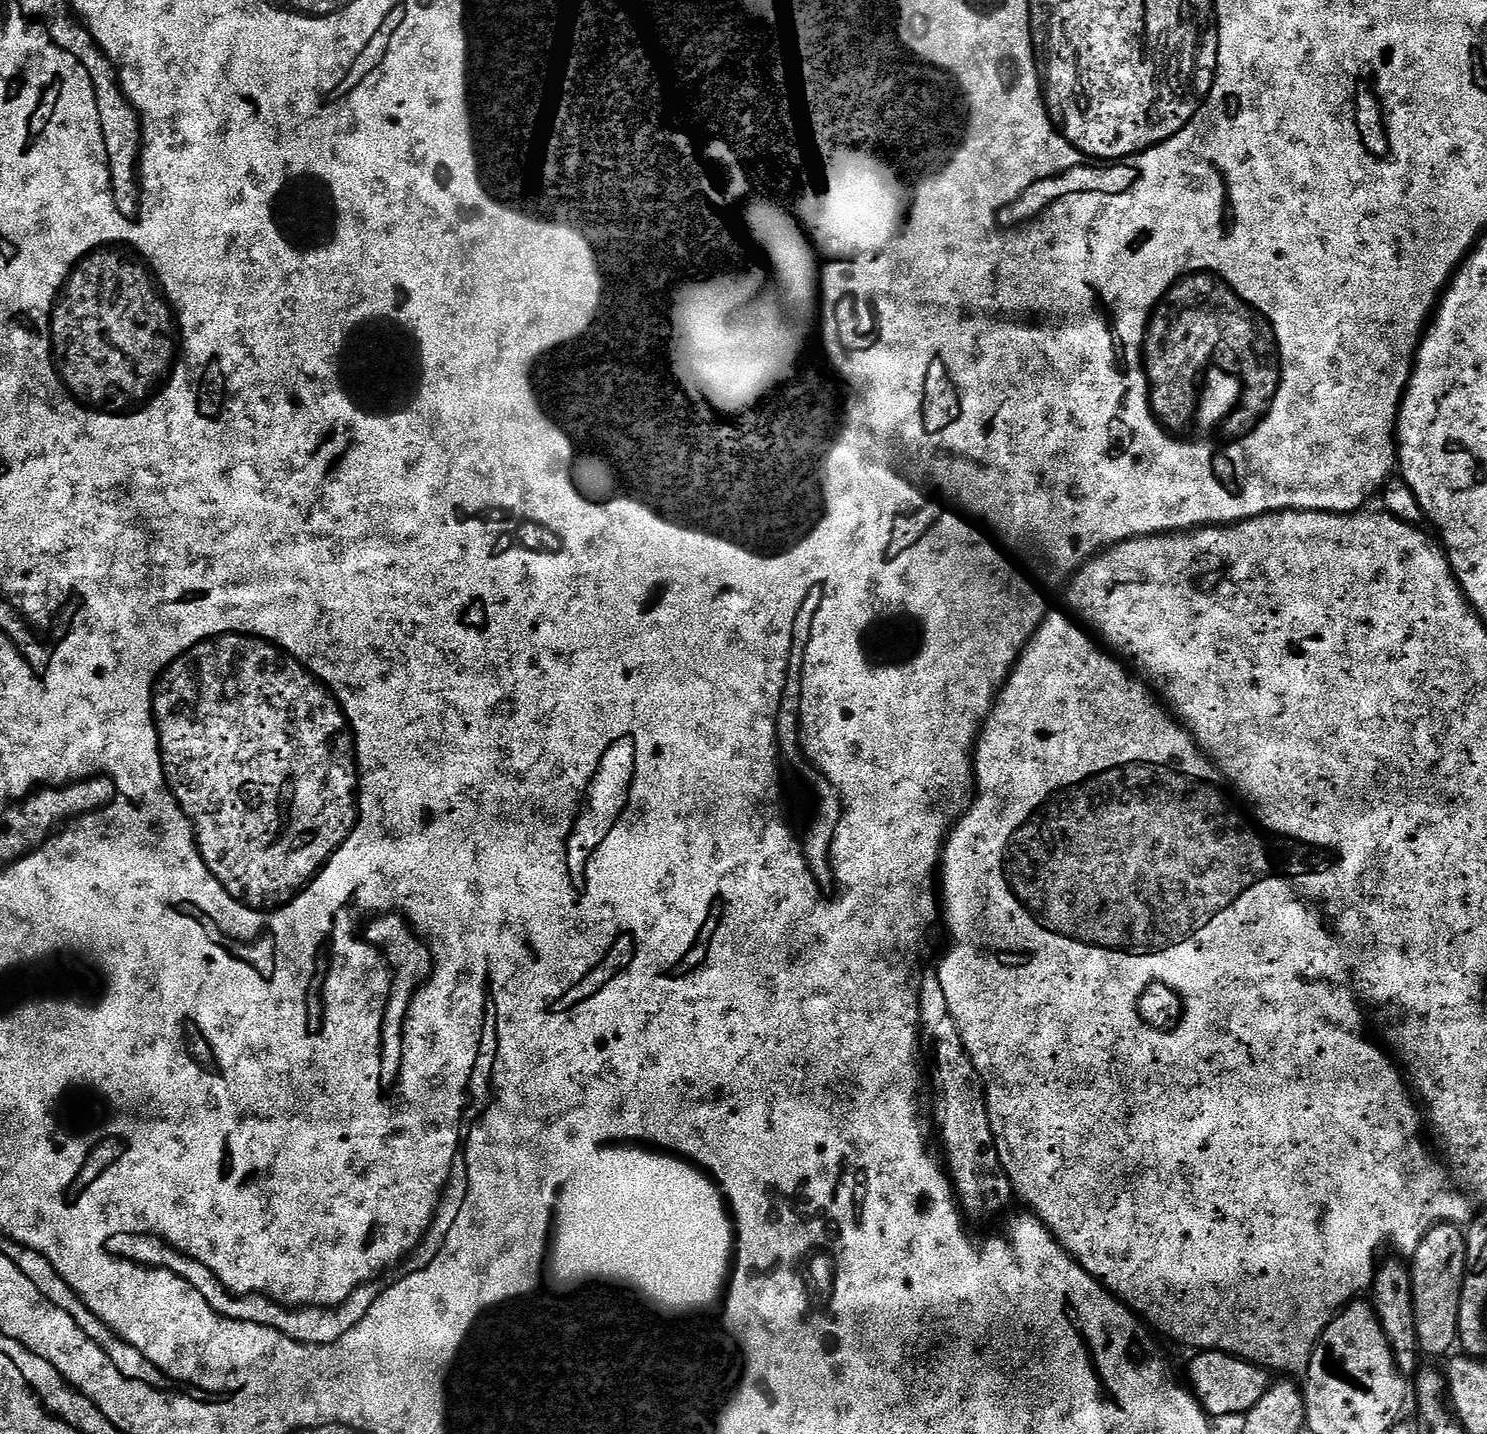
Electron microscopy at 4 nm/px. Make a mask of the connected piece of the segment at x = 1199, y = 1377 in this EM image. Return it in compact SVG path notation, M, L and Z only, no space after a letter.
M1200 1350L1188 1364L1188 1376L1192 1379L1191 1391L1194 1393L1209 1417L1236 1416L1246 1414L1266 1394L1270 1387L1269 1373L1259 1364L1251 1364L1238 1356L1230 1356L1227 1352Z

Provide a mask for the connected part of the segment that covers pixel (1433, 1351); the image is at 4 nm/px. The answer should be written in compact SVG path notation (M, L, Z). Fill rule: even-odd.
M1459 1224L1433 1226L1426 1238L1422 1238L1418 1250L1410 1257L1416 1333L1421 1353L1425 1357L1447 1357L1453 1351L1451 1348L1457 1347L1460 1331L1460 1291L1464 1288L1467 1267L1468 1242L1465 1229Z

